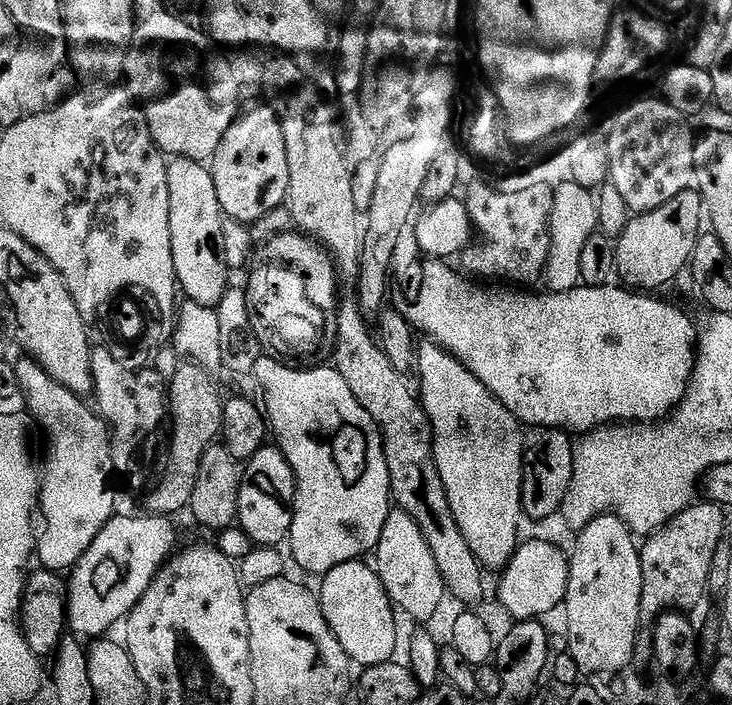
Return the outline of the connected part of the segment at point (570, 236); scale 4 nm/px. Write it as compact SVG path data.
M571 182L555 185L556 201L552 211L552 257L546 269L546 284L552 292L569 292L581 283L580 267L591 236L598 232L598 200L589 189Z

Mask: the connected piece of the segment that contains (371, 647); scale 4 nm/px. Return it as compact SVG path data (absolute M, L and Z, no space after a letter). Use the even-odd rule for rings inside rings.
M351 560L350 562L346 562L345 564L343 564L342 566L334 566L334 570L330 570L329 572L323 573L321 580L324 581L321 582L320 588L318 587L318 599L320 601L320 609L324 611L324 617L326 618L326 622L330 627L332 627L333 634L336 635L336 637L338 638L338 642L346 650L346 654L348 655L348 657L360 666L371 666L373 664L389 663L389 661L391 661L393 657L395 657L392 655L395 654L396 647L398 647L400 644L400 636L398 633L396 633L397 613L394 611L394 605L392 601L389 600L388 595L386 594L386 590L382 586L380 577L376 575L375 567L368 565L367 568L367 566L364 565L364 562L361 562L360 560Z

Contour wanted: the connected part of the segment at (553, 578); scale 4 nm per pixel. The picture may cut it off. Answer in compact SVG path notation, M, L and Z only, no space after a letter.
M535 539L521 543L512 561L503 569L498 586L501 604L520 622L532 622L565 603L568 595L570 556L563 547Z

